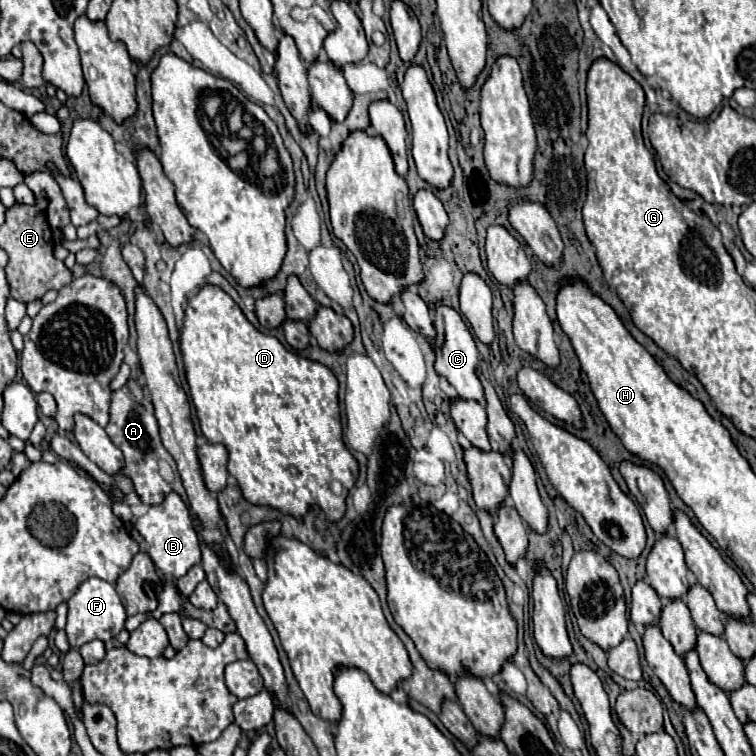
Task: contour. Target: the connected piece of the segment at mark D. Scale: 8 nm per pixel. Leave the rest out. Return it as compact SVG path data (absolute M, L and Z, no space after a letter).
M214 284L202 286L196 296L188 298L188 304L184 310L184 322L182 322L182 330L180 330L180 352L182 352L184 370L186 370L186 380L190 386L190 396L192 396L196 416L200 422L200 430L208 442L220 442L228 448L228 472L236 478L238 486L244 492L244 498L252 504L266 504L266 506L278 508L284 514L290 514L294 518L302 518L310 506L318 506L320 510L324 510L328 520L332 520L332 522L340 520L346 512L346 504L344 504L346 496L344 494L342 496L332 494L328 482L332 478L338 478L344 486L354 486L356 476L358 476L358 462L352 458L352 454L348 452L348 448L342 442L342 422L340 422L340 408L338 408L338 380L332 374L332 370L326 368L324 364L316 362L316 360L308 360L300 354L286 350L284 344L276 336L268 336L268 334L262 334L260 330L256 330L246 320L240 306L222 288L218 288Z

